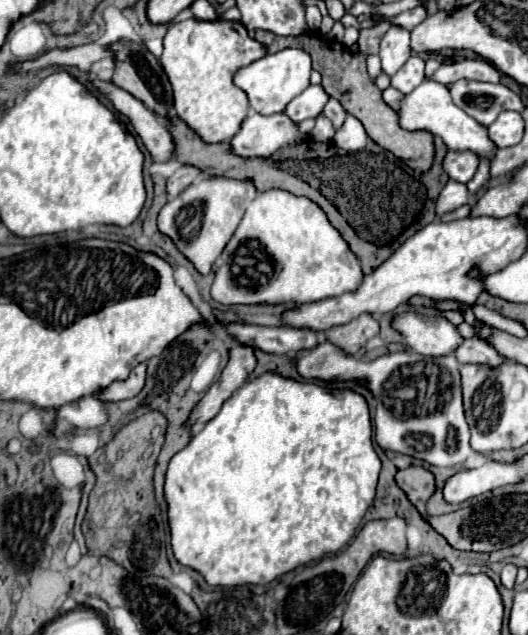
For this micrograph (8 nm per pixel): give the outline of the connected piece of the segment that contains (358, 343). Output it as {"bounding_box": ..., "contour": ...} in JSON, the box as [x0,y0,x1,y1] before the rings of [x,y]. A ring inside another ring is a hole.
{"bounding_box":[324,314,380,354],"contour":[[[362,314],[354,320],[350,320],[348,324],[340,324],[340,326],[324,330],[324,336],[326,336],[326,340],[330,340],[338,348],[346,350],[348,354],[356,354],[368,338],[378,334],[378,330],[380,328],[378,328],[378,322],[374,320],[374,316]]]}

